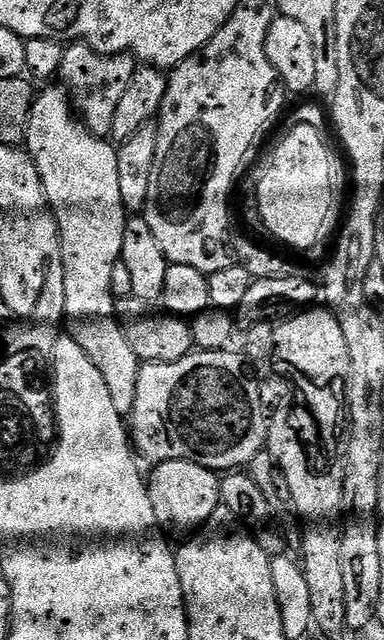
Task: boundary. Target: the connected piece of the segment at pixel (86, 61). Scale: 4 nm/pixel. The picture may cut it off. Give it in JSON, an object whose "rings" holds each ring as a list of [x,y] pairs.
{"rings":[[[73,42],[63,54],[63,66],[59,73],[60,87],[69,93],[69,99],[82,124],[102,138],[112,137],[111,125],[115,122],[115,109],[123,99],[123,93],[139,64],[128,54],[105,56],[95,51],[88,42]]]}

